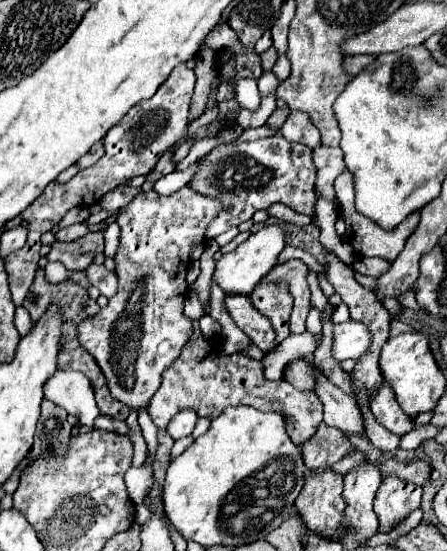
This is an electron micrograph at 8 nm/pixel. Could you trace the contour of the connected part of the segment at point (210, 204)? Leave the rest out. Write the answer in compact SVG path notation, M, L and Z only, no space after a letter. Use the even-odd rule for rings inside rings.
M181 188L171 196L161 196L155 190L141 192L117 216L117 224L121 228L119 250L115 254L115 276L119 280L119 290L115 298L109 298L109 304L101 308L95 316L79 322L77 340L83 350L87 350L99 364L111 396L133 410L149 406L151 396L159 388L159 378L163 370L171 366L175 358L179 358L181 348L193 334L193 322L183 314L183 300L189 292L185 276L191 262L193 244L205 240L203 230L217 212L219 200L195 194L191 192L191 188Z

